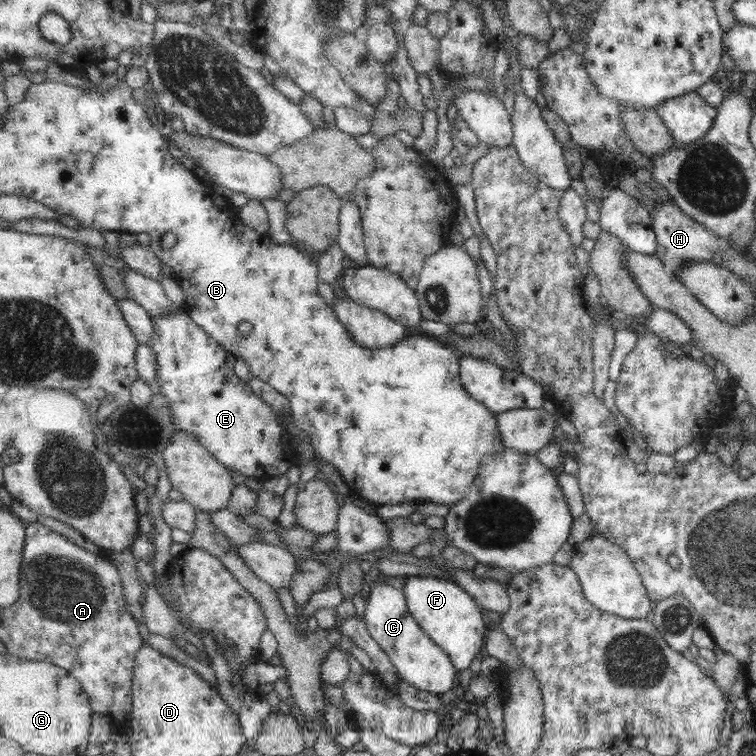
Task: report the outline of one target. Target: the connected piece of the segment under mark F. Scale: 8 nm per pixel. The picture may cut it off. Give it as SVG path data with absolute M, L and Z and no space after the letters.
M431 575L408 577L403 590L411 615L422 630L449 654L458 672L465 671L468 674L469 666L473 664L477 654L486 655L485 642L489 626L483 620L484 613L480 604L454 582Z

